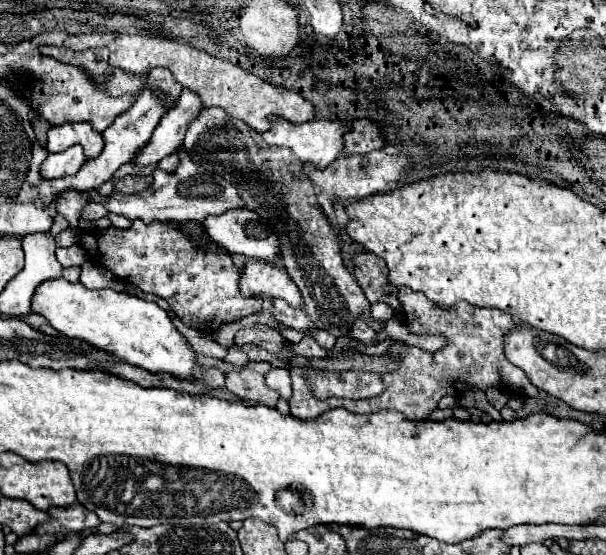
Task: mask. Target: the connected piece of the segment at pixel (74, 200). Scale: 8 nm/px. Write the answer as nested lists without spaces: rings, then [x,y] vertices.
[[[67,191],[63,195],[63,199],[59,199],[59,205],[57,205],[57,211],[69,221],[69,227],[75,229],[77,223],[79,223],[79,215],[85,207],[85,201],[83,199],[93,199],[93,201],[99,201],[103,203],[103,197],[99,197],[95,191],[87,191],[87,193],[75,193],[75,191]]]

